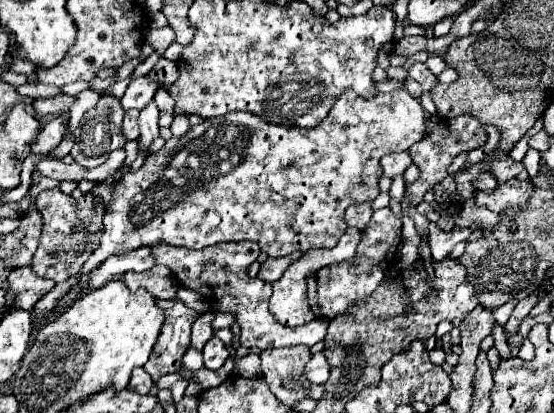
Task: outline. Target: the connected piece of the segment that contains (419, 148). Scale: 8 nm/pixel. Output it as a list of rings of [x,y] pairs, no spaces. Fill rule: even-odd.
[[[458,115],[452,119],[440,119],[436,123],[436,127],[418,143],[414,143],[414,147],[410,149],[410,157],[414,161],[414,165],[418,165],[420,169],[420,177],[406,185],[406,197],[410,199],[410,207],[408,207],[408,217],[414,221],[420,239],[428,239],[428,219],[424,215],[420,215],[416,211],[416,205],[422,203],[422,197],[428,189],[432,189],[438,181],[442,181],[446,177],[446,167],[452,163],[452,159],[464,151],[472,151],[482,147],[488,141],[488,133],[484,129],[484,125],[474,117],[474,115]]]

